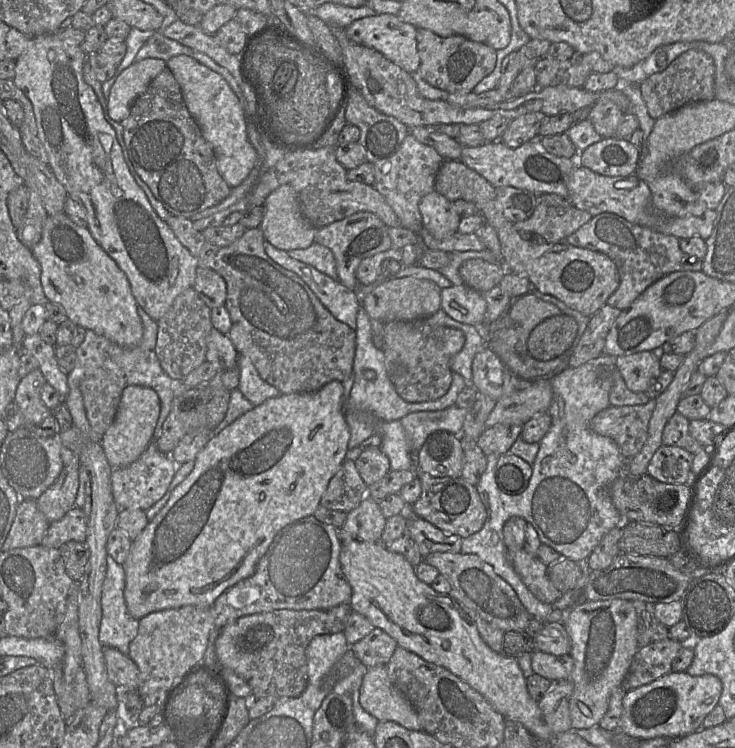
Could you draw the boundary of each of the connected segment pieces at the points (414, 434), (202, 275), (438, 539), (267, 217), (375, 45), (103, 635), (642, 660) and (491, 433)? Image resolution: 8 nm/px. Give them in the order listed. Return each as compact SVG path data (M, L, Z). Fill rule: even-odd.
M456 405L438 411L421 411L410 413L401 420L377 423L377 434L381 437L380 449L390 461L391 471L417 471L417 453L427 437L436 431L446 431L460 435L469 408L459 408Z
M197 267L193 289L210 309L225 304L226 282L219 273L210 268Z
M410 517L407 519L406 533L417 544L421 556L424 558L434 552L459 553L462 538L454 534L446 534L424 519Z
M288 184L276 188L263 203L264 216L259 226L264 238L274 247L289 251L308 248L315 242L317 228L311 225L302 215L298 195Z
M376 14L364 17L348 25L345 32L352 42L377 50L408 73L417 72L420 66L416 40L417 28L402 21L397 15Z
M109 554L106 578L102 589L102 619L99 640L104 647L113 647L125 655L138 634L139 620L128 611L124 590L125 570Z
M667 638L639 648L634 655L622 686L631 690L670 673L672 661L682 647L681 642Z
M497 424L486 427L476 441L476 446L487 456L490 454L503 455L509 453L513 443L520 438L520 424Z

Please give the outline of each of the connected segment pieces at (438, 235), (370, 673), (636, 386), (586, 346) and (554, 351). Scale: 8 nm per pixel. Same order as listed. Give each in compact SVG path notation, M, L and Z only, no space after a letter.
M433 190L419 202L423 228L438 240L447 239L458 231L461 217L452 202Z
M386 666L368 668L360 687L360 704L379 721L393 721L408 730L422 731L415 709L392 684Z
M642 351L614 359L626 386L632 392L646 392L663 371L658 359L651 351Z
M606 304L589 318L568 367L577 368L603 354L607 335L620 313L621 310Z
M563 313L548 317L530 332L528 353L539 361L557 358L571 347L577 331L578 324L569 315Z

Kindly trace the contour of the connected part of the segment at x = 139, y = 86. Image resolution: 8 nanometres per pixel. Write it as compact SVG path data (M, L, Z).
M146 58L124 69L110 89L107 100L109 116L119 123L127 118L135 99L145 92L166 64L161 59Z

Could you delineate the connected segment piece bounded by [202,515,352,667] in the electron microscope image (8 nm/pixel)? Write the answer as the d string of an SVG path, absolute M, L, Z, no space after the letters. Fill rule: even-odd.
M314 515L301 518L280 530L259 560L254 574L215 600L215 625L202 661L209 666L220 667L216 639L224 626L242 616L280 609L328 610L343 603L350 604L352 588L340 564L341 547L338 529L320 522Z

